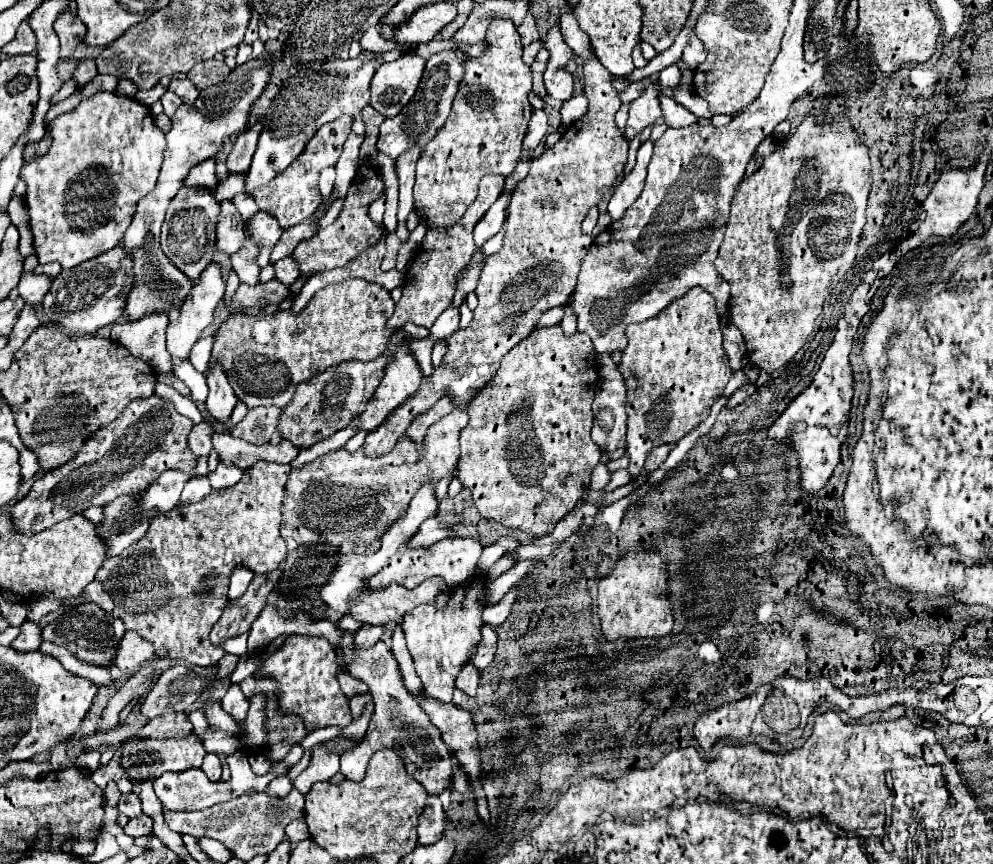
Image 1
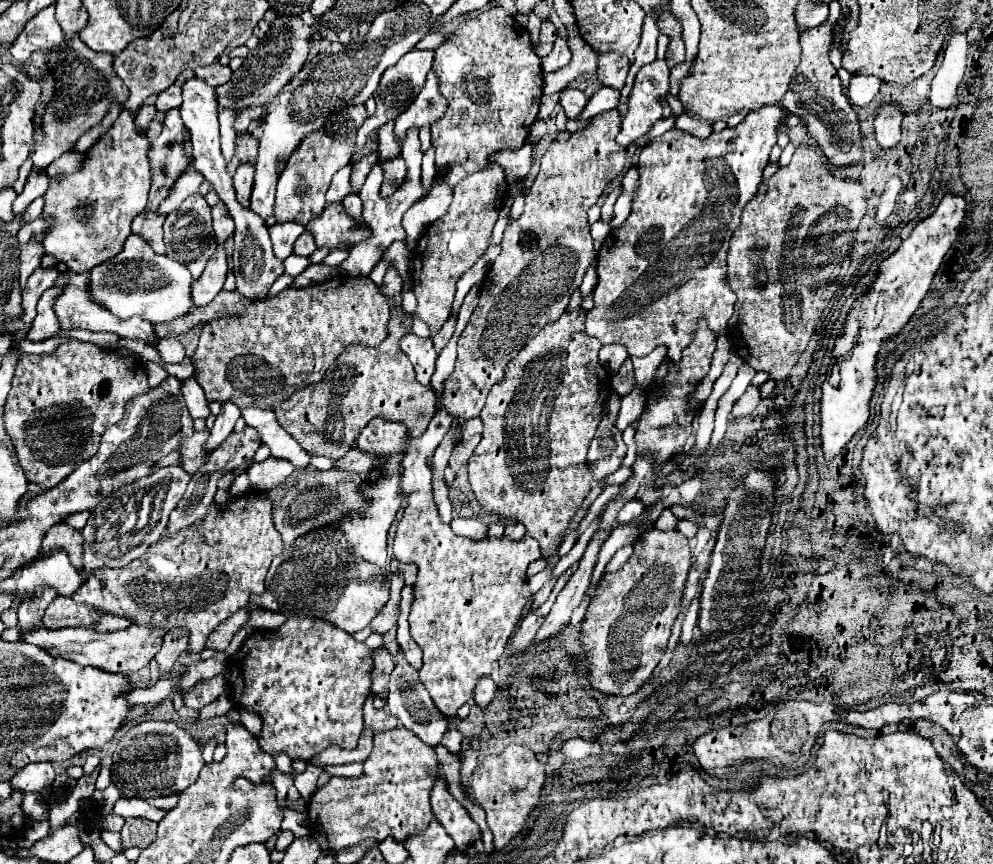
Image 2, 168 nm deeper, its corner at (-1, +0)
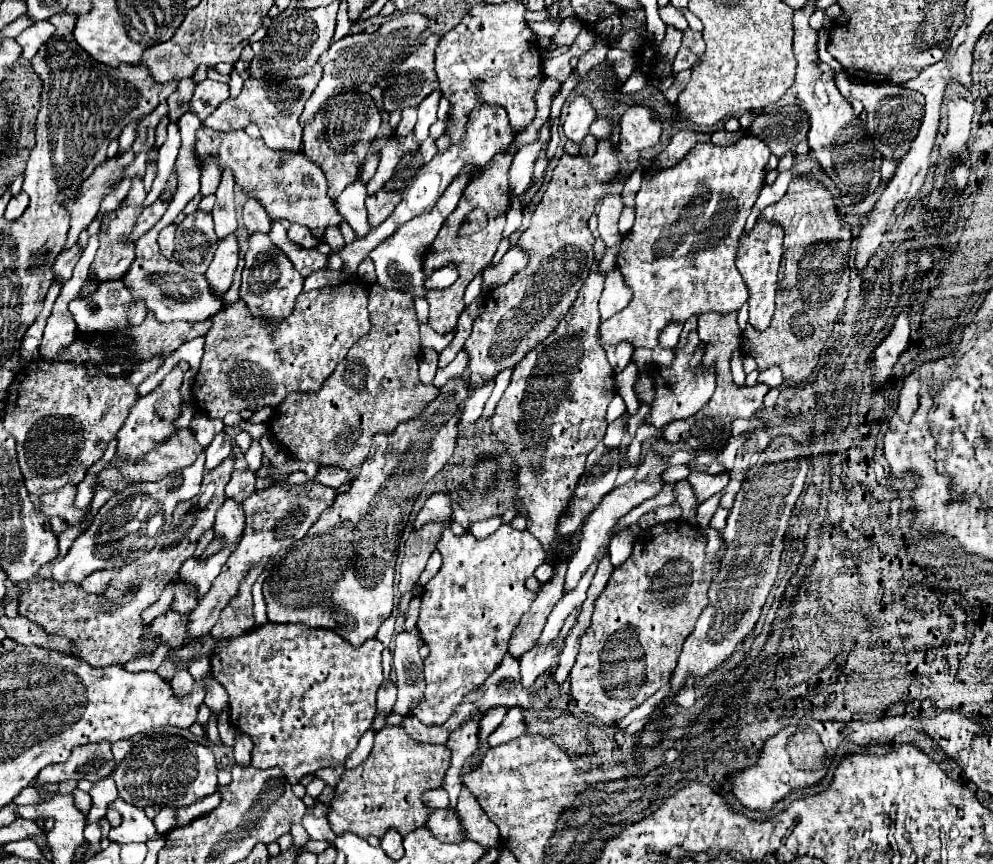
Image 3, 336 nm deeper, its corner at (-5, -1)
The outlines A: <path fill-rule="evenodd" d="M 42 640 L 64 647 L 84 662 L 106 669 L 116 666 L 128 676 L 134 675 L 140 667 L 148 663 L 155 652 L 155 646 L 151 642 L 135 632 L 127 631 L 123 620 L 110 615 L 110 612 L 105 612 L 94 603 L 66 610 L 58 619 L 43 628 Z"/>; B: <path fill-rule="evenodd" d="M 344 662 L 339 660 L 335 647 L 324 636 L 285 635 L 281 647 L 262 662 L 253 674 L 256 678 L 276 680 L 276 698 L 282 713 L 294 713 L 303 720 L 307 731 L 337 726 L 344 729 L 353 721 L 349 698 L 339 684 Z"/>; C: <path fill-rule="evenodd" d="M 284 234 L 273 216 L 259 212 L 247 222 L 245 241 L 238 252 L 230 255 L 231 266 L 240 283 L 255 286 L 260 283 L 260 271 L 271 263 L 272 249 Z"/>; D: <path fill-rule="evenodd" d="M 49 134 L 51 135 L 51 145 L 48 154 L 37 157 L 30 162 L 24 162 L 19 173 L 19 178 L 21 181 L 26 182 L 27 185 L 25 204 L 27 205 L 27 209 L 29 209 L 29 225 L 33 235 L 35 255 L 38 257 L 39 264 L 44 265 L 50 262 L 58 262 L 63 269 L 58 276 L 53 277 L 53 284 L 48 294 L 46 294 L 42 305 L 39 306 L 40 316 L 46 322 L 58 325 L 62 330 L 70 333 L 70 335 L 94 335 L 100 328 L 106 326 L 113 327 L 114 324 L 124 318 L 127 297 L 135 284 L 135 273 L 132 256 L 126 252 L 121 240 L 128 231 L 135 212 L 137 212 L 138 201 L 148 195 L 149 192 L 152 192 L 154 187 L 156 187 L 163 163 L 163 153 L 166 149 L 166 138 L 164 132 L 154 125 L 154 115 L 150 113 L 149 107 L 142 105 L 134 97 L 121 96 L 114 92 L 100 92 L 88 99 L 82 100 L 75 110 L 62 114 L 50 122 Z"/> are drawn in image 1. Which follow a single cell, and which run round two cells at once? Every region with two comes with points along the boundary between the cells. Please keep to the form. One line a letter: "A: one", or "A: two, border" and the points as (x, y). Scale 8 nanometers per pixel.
A: two, border (126, 630), (118, 642), (113, 658), (110, 661), (113, 665)
B: one
C: two, border (246, 229), (250, 232), (258, 246), (256, 262), (260, 269)
D: two, border (120, 243), (80, 263), (76, 267), (63, 269)

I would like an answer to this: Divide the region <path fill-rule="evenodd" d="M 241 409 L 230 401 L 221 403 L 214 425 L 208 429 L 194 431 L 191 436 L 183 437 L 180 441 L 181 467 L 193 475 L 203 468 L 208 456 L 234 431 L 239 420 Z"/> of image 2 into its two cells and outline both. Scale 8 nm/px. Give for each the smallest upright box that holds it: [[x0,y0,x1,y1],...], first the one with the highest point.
[[204,401,241,451],[180,428,212,475]]

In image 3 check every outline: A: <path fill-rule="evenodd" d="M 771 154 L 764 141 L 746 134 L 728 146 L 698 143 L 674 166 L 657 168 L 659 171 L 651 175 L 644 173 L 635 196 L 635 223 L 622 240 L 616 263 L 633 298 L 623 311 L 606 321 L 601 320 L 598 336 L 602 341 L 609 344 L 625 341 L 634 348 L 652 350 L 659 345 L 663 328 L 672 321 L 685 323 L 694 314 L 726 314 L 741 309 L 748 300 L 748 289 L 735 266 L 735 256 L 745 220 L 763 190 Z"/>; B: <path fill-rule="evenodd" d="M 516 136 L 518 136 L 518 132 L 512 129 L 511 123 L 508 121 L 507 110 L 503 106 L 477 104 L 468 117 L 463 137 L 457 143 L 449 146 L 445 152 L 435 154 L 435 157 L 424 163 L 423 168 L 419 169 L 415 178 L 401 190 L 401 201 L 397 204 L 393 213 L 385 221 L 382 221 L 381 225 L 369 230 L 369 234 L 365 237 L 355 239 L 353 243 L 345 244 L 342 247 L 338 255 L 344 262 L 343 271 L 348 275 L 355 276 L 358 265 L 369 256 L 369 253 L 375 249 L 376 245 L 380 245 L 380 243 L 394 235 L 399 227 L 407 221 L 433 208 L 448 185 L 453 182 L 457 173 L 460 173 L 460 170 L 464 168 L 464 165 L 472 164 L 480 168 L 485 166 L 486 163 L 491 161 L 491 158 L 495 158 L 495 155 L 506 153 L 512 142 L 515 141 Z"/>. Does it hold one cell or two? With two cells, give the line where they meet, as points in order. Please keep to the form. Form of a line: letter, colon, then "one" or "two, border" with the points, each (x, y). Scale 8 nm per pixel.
A: one
B: one

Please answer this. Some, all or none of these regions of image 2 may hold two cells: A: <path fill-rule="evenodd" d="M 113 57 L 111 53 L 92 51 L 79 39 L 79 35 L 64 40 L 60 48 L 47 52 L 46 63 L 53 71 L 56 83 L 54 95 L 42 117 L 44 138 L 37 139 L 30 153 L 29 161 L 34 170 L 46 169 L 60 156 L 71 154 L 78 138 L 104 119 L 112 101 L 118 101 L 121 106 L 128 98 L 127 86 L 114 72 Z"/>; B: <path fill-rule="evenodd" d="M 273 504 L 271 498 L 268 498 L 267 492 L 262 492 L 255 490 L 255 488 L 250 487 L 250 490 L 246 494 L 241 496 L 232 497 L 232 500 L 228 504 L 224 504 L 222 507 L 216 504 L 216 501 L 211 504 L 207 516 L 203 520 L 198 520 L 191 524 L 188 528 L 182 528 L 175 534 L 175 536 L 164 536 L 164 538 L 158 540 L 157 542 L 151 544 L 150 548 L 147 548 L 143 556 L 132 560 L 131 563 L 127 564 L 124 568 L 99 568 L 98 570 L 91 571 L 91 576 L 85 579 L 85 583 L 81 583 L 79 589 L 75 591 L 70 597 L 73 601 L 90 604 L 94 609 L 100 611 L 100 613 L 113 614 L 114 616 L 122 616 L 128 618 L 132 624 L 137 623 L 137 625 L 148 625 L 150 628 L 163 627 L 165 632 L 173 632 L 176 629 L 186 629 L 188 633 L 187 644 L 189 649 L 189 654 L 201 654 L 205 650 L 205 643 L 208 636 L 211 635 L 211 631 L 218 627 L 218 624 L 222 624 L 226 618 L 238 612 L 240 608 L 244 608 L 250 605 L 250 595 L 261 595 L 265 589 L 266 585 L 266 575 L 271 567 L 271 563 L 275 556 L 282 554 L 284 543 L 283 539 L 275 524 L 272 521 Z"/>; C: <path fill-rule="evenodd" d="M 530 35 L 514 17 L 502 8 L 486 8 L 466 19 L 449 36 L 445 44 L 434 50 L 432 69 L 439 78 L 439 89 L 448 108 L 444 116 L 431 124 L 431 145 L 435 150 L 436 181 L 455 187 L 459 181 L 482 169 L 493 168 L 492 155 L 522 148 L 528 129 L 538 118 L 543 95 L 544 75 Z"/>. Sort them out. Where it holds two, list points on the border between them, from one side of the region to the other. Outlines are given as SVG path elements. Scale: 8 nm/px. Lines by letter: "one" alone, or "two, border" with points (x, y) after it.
A: one
B: one
C: one

